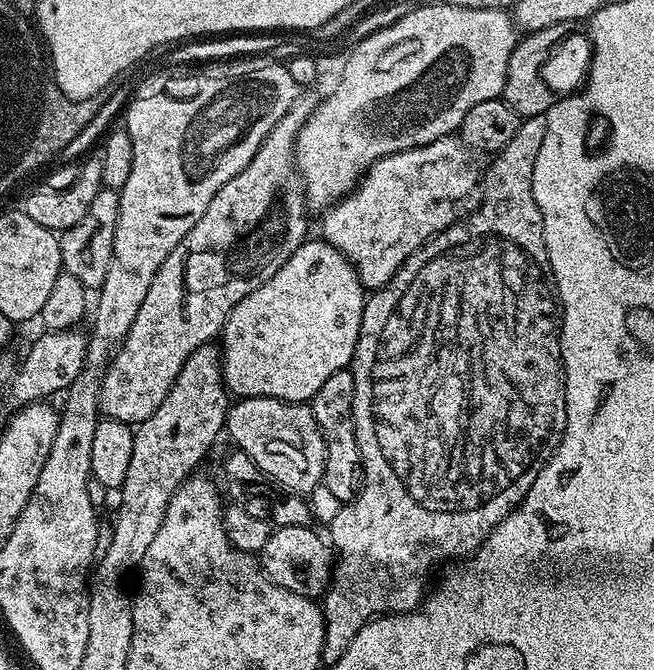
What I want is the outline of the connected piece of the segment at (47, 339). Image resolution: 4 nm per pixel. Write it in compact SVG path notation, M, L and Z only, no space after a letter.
M51 329L45 331L46 334L38 337L29 348L22 366L17 367L15 374L10 382L10 400L16 404L15 407L21 408L27 404L34 404L52 398L58 392L67 391L69 385L72 384L74 378L78 376L84 368L85 354L87 352L87 335L80 332L81 329Z

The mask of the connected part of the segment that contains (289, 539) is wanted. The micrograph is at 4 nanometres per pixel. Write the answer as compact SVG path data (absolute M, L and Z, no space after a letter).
M312 526L273 527L266 546L258 553L260 566L279 588L316 600L328 591L334 567L334 549Z

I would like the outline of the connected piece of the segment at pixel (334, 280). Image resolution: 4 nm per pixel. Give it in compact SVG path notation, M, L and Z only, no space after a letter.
M323 238L312 239L305 239L300 248L294 250L294 254L290 254L290 258L286 258L282 270L278 270L278 274L274 274L274 278L270 278L270 282L262 282L262 286L258 286L258 290L246 294L246 298L242 298L242 302L238 302L234 306L234 310L230 310L230 318L224 323L222 333L222 341L224 340L224 344L222 343L222 363L224 365L224 385L228 387L228 391L233 397L265 396L266 398L289 400L291 404L308 402L311 401L314 394L318 394L322 382L326 382L326 378L330 378L330 374L338 374L351 365L352 355L356 352L360 337L366 289L360 280L360 275L356 273L356 267L335 246Z

